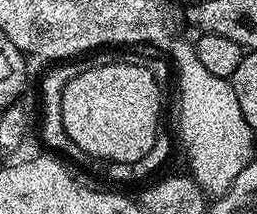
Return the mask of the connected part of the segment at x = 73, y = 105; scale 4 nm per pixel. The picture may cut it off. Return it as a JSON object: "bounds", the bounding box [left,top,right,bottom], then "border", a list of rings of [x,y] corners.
{"bounds":[57,61,160,165],"border":[[[119,61],[116,65],[95,65],[84,67],[81,75],[77,75],[77,79],[69,79],[69,83],[65,87],[65,91],[57,99],[59,110],[61,111],[61,119],[65,123],[65,131],[69,135],[69,139],[73,139],[73,143],[77,143],[77,147],[81,147],[81,151],[88,158],[98,159],[100,161],[116,161],[122,165],[131,165],[137,159],[141,159],[145,155],[149,155],[149,151],[153,151],[153,143],[160,140],[159,133],[159,81],[146,69],[143,65],[126,65],[125,62]]]}

